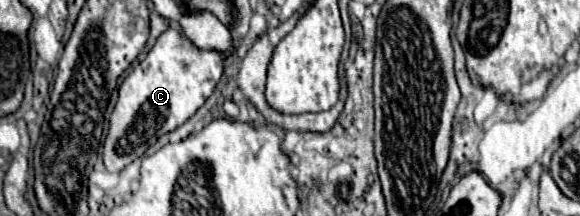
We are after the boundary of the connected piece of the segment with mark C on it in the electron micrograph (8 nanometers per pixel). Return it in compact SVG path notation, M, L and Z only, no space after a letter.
M178 29L164 31L144 61L122 81L118 103L110 117L110 131L104 141L104 165L118 173L158 141L164 133L192 117L214 93L224 73L224 55L196 49Z

